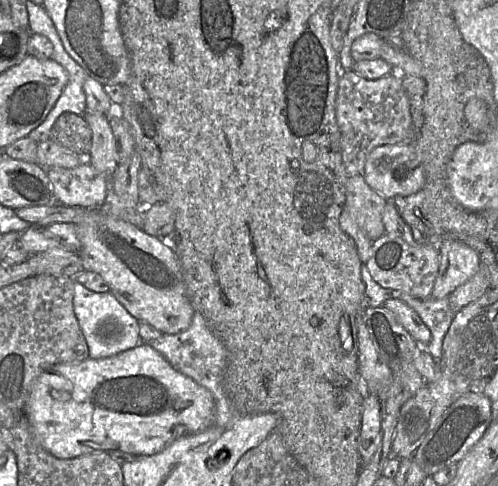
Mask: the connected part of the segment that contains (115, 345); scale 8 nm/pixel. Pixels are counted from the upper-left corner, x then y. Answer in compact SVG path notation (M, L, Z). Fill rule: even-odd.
M74 278L73 281L74 313L87 342L89 358L111 357L140 343L139 321L110 292L94 292Z

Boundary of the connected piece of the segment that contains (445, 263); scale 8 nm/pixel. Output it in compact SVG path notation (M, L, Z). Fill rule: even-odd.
M445 239L439 244L440 265L431 298L447 298L480 269L478 253L463 241Z

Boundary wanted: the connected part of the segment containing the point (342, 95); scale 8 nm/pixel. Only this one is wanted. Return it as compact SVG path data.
M353 70L341 71L336 97L336 119L341 132L342 158L349 175L362 175L370 152L381 145L410 143L413 141L413 120L409 99L402 84L403 75L392 73L388 76L369 80Z

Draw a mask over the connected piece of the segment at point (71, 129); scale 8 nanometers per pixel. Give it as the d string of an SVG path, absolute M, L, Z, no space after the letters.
M62 113L53 124L49 139L61 146L86 157L91 148L91 130L83 115Z

